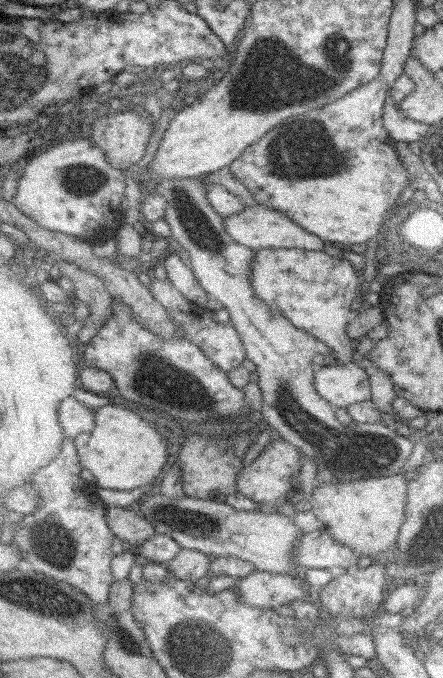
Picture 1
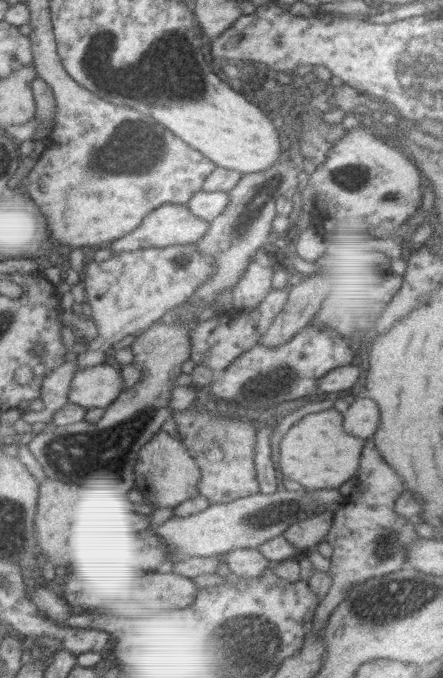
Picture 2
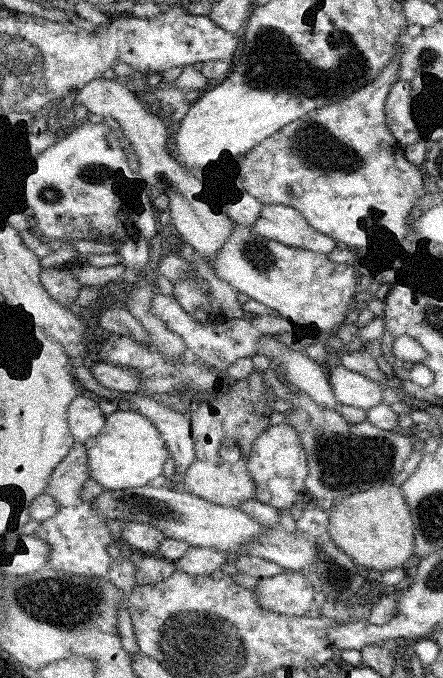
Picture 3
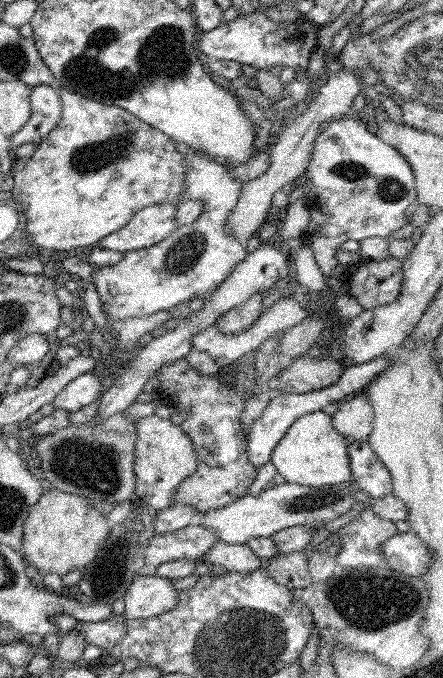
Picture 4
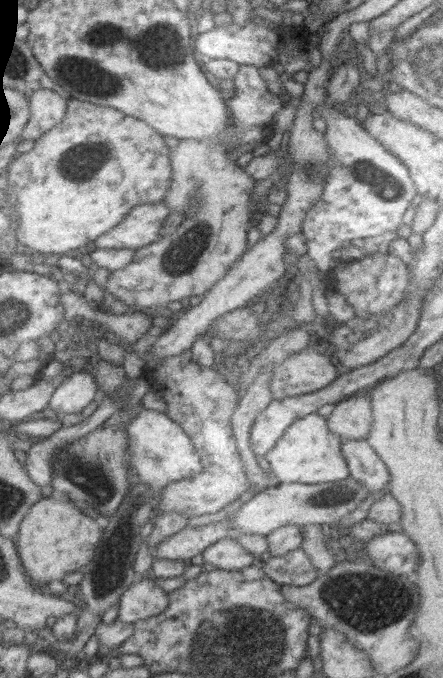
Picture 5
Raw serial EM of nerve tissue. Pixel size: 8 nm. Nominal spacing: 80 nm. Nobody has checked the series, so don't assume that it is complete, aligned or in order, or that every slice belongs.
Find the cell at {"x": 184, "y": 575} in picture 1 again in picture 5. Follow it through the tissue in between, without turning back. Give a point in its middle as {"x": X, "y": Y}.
{"x": 227, "y": 555}

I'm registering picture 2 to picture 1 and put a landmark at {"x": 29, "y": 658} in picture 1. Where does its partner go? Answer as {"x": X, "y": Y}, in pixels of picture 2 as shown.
{"x": 413, "y": 658}

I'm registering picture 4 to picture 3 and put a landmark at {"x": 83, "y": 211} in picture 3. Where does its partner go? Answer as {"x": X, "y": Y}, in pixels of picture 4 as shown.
{"x": 359, "y": 211}

